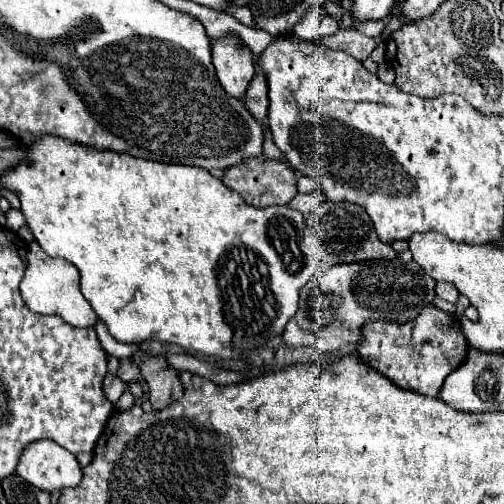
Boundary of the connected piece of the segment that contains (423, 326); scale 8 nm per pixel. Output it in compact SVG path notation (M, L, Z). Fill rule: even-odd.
M428 304L412 322L366 322L360 334L358 354L368 366L378 368L392 384L404 390L414 390L424 396L438 396L446 376L464 362L468 342L458 318Z

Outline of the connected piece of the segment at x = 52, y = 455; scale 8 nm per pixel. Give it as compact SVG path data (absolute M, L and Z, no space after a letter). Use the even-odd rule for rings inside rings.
M52 440L28 444L20 454L16 474L44 492L78 486L82 480L82 468L76 456Z

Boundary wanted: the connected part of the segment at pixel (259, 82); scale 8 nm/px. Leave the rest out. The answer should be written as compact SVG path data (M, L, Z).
M256 74L254 80L250 82L246 94L244 94L244 104L252 112L258 122L264 122L268 116L268 82L264 74Z

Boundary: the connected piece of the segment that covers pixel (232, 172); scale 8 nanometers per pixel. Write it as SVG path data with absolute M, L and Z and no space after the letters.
M264 156L248 158L242 164L232 166L230 170L226 170L226 176L222 180L228 188L240 192L242 198L254 208L266 208L266 206L272 206L272 204L288 204L298 194L294 170L286 162L268 160Z

